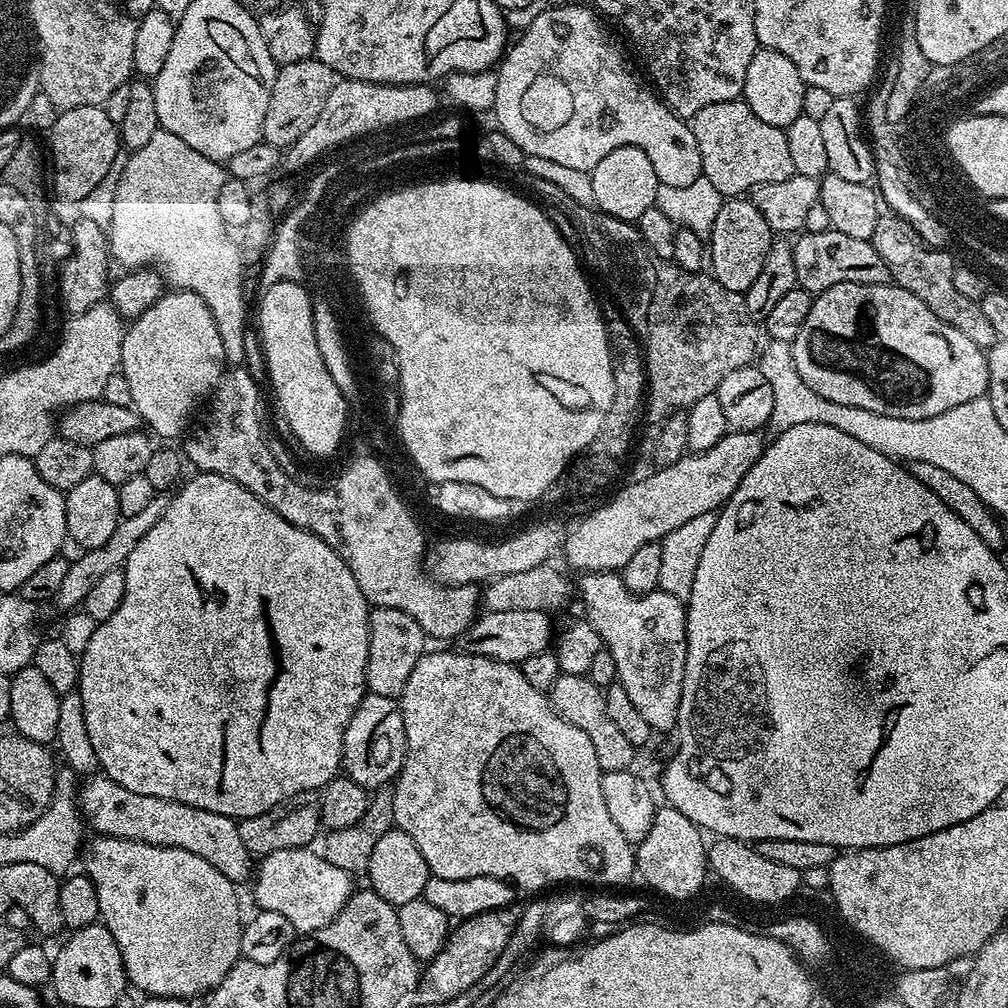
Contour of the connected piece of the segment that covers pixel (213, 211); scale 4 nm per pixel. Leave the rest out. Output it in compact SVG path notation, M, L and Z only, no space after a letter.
M163 130L129 156L132 157L112 192L112 213L106 219L111 259L125 264L123 267L128 270L151 266L160 273L165 285L201 296L210 314L214 314L218 334L222 334L225 361L232 366L243 365L244 351L248 348L248 340L244 337L244 323L248 320L248 312L244 309L246 268L239 243L228 237L230 229L224 224L216 201L226 179L225 169L209 156L198 154L198 150L190 150L182 138L174 138L174 134Z

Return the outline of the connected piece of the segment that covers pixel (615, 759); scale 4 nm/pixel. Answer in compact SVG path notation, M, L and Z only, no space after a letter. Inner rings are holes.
M561 674L553 682L551 690L546 695L548 701L552 703L553 710L559 716L566 718L566 722L570 722L570 726L578 726L578 730L582 730L586 734L586 738L590 738L590 742L594 746L594 754L598 754L598 766L601 773L623 768L631 769L634 749L629 740L622 735L622 730L618 730L618 726L614 726L614 722L610 722L610 718L606 714L604 693L605 689L594 686L594 682L590 682L587 675Z

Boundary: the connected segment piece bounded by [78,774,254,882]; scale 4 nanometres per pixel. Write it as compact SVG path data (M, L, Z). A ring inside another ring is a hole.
M92 774L79 785L78 803L83 819L93 828L93 833L114 838L126 838L134 842L146 842L150 846L170 846L190 850L198 858L206 858L214 870L233 882L241 882L253 875L254 858L238 834L238 823L230 816L214 814L194 806L186 806L177 800L150 798L150 794L134 794L118 786L109 776Z

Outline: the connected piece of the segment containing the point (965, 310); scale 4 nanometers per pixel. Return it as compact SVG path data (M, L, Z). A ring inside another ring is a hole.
M895 214L881 215L871 238L874 250L878 250L882 262L886 262L896 287L926 302L926 306L930 306L930 310L934 310L934 314L938 314L938 318L946 322L946 326L954 326L954 330L961 332L965 338L970 338L974 346L985 350L991 348L997 341L994 326L987 320L980 303L965 298L954 287L954 261L951 254L939 247L929 247L921 240L910 221Z

